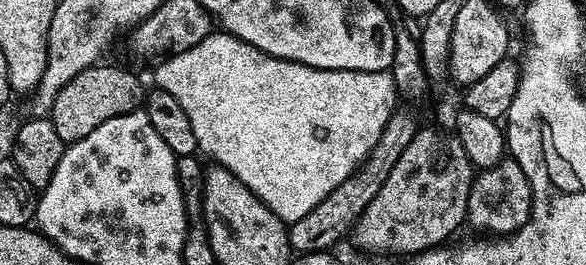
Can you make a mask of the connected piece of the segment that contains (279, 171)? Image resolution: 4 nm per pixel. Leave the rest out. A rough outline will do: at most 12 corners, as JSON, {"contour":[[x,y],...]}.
{"contour":[[231,33],[158,62],[198,152],[285,223],[377,147],[390,72]]}

